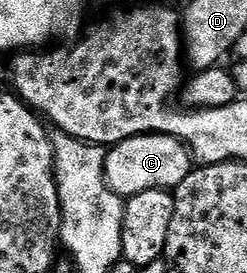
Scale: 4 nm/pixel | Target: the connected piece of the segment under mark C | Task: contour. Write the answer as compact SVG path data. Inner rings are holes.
M142 133L107 149L105 179L118 197L141 195L146 189L173 191L193 168L191 150L183 142L164 133Z

